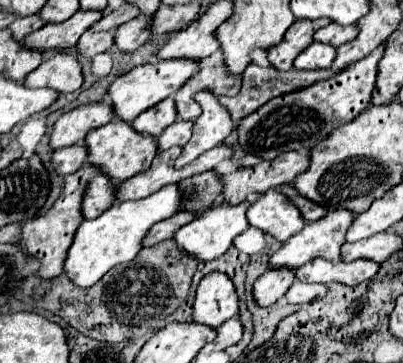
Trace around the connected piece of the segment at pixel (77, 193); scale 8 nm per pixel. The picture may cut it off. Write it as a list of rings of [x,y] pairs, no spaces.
[[[88,162],[78,172],[68,174],[64,178],[64,192],[62,192],[60,200],[56,200],[56,204],[44,216],[38,216],[24,224],[20,242],[24,244],[24,248],[28,248],[30,256],[40,258],[40,276],[42,278],[56,278],[62,274],[68,250],[72,246],[72,238],[74,238],[80,222],[84,222],[84,216],[82,216],[84,192],[88,188],[88,182],[98,174],[102,174],[100,168],[96,168],[94,164],[88,164]]]

